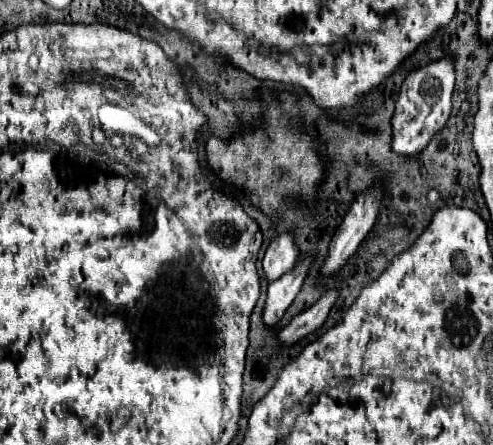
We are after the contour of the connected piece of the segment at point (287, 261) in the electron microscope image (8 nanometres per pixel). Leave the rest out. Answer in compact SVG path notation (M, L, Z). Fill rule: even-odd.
M279 234L265 250L263 272L269 282L279 280L283 274L291 272L297 260L297 248L293 244L291 234Z

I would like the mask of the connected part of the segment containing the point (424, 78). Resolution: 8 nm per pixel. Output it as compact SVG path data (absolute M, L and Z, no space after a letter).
M449 58L431 62L429 66L415 70L407 76L407 80L401 86L395 116L393 116L393 150L395 152L417 154L419 150L423 150L423 146L427 146L431 136L445 126L451 114L453 84L455 84L455 74L453 74L453 62Z

